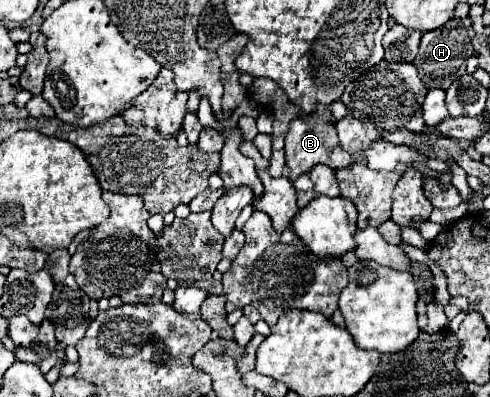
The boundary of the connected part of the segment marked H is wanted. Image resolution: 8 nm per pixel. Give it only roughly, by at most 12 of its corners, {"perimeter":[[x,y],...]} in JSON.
{"perimeter":[[470,18],[424,32],[414,66],[446,90],[474,52]]}

